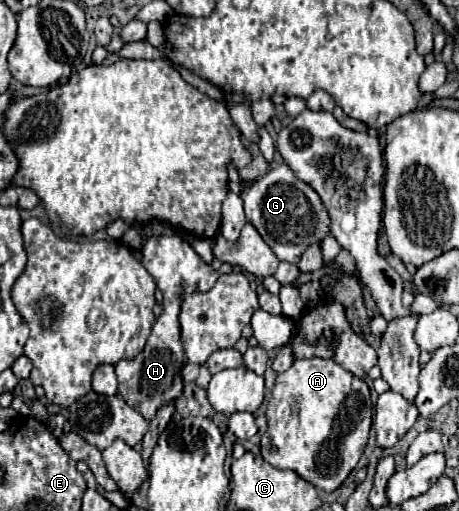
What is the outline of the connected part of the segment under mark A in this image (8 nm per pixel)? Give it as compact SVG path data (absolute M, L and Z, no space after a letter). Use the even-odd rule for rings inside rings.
M321 357L297 359L291 365L291 369L277 375L265 415L269 429L261 437L263 459L277 469L291 469L299 473L305 481L313 483L317 489L331 493L347 479L347 475L353 471L367 445L373 417L369 385L361 377L355 377L353 373L345 371L333 359L321 359Z

